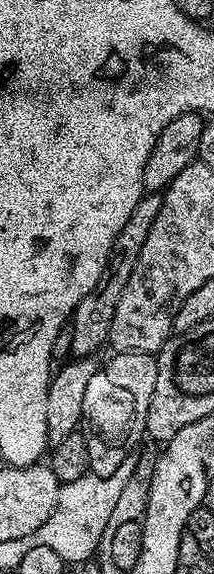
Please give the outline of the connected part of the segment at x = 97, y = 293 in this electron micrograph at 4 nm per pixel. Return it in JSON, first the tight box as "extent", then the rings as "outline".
{"extent":[69,194,162,356],"outline":[[[144,194],[137,209],[133,209],[129,221],[125,221],[121,233],[117,233],[117,241],[113,241],[113,249],[105,261],[105,269],[101,273],[97,285],[93,285],[93,289],[89,289],[89,293],[85,293],[85,297],[81,297],[81,305],[77,305],[77,309],[70,317],[69,326],[73,329],[72,356],[94,356],[96,354],[94,351],[101,350],[103,343],[105,347],[110,340],[113,317],[117,313],[117,301],[121,301],[121,293],[125,293],[125,285],[129,285],[133,265],[137,265],[137,257],[145,245],[145,240],[149,237],[149,229],[153,229],[153,221],[157,221],[157,213],[161,213],[162,204],[162,194]]]}

